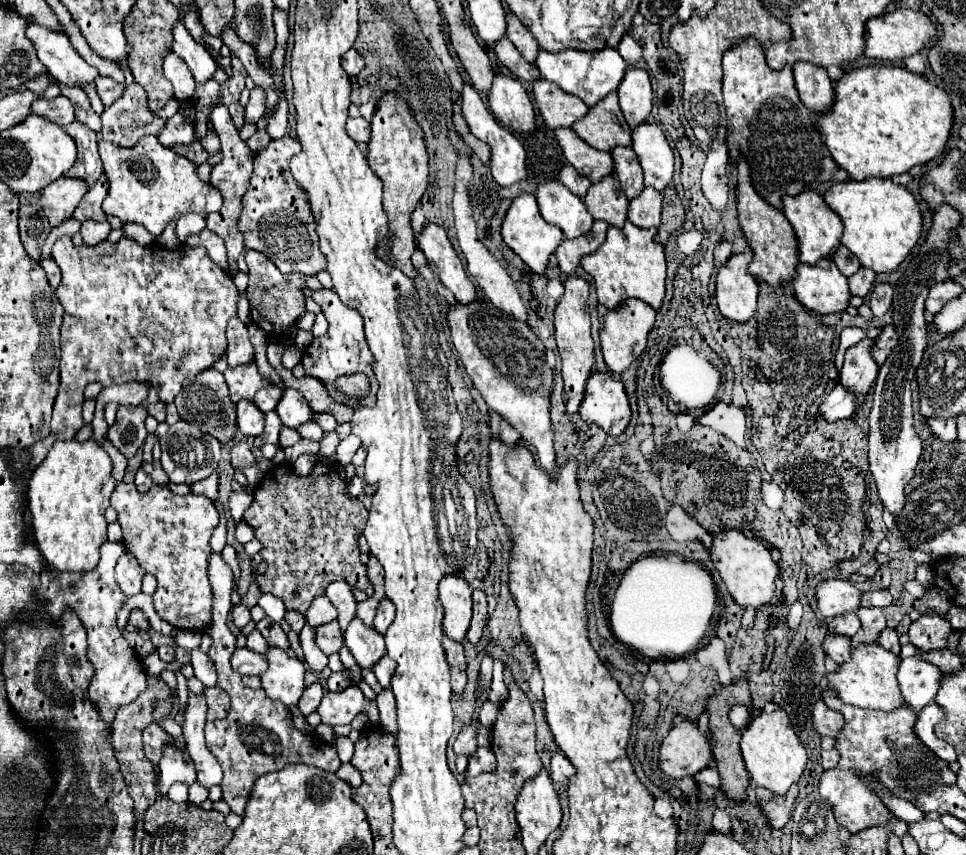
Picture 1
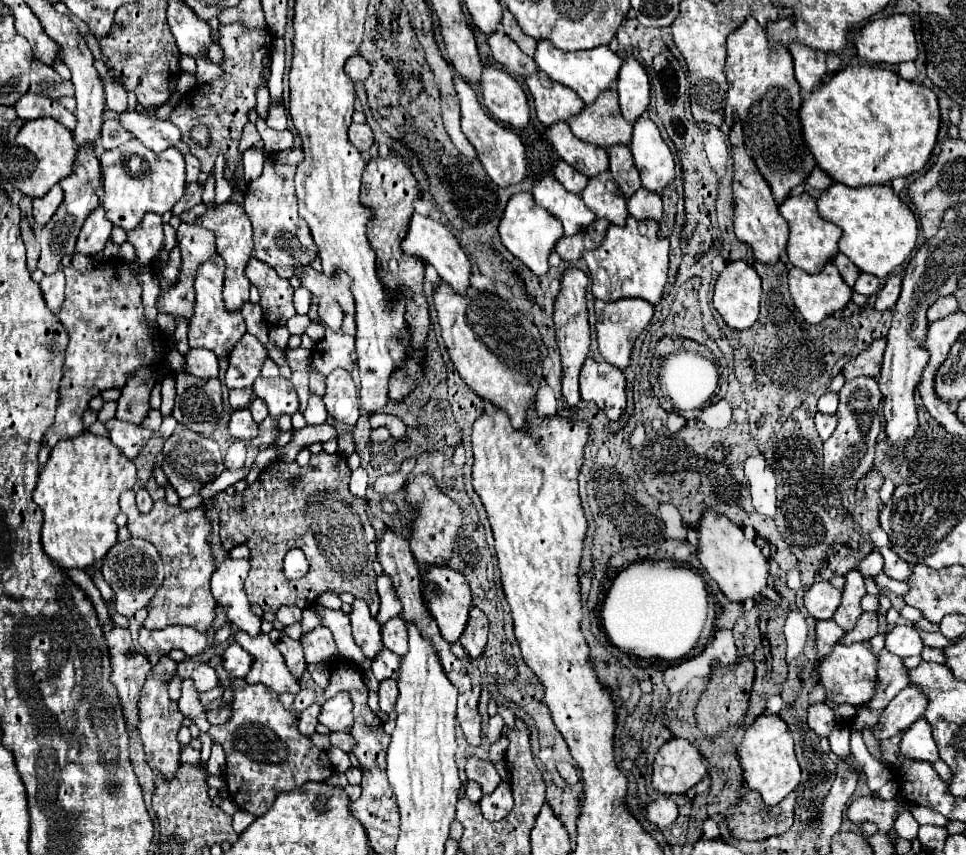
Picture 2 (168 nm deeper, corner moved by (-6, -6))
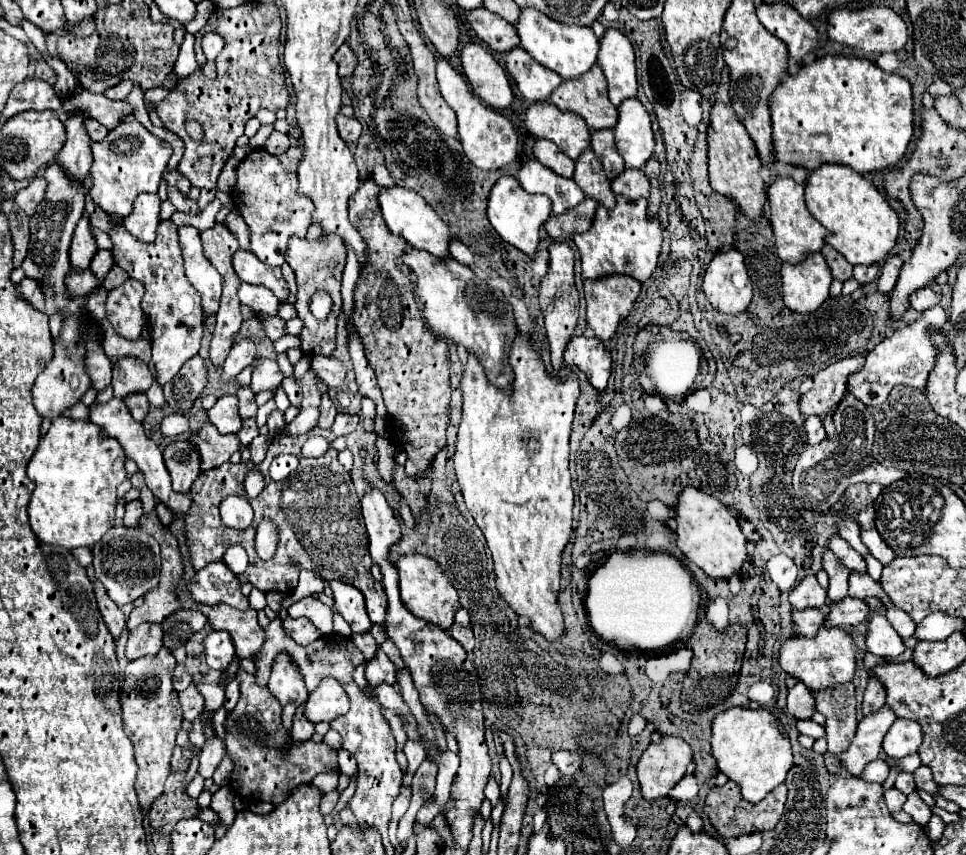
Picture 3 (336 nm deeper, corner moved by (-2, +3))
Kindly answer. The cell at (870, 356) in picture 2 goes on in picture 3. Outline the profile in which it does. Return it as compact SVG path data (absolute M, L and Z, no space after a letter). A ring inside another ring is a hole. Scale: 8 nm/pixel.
M866 355L846 357L846 359L840 359L832 365L828 365L826 369L818 371L814 375L814 387L806 395L802 395L800 411L806 417L824 415L824 413L832 411L846 393L848 377L864 367L864 357Z

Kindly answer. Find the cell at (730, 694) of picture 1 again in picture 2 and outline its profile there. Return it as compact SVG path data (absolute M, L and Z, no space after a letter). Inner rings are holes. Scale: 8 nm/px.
M742 656L736 660L736 664L732 666L712 666L712 674L710 674L710 682L706 686L706 690L702 692L696 710L694 710L694 718L698 728L706 734L706 736L716 736L722 730L728 730L734 724L740 724L746 710L748 710L748 696L754 684L754 662L750 656Z

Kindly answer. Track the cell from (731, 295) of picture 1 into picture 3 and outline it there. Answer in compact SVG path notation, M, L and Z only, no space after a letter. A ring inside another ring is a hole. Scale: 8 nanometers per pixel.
M730 249L728 253L716 253L706 269L702 287L704 287L708 301L712 303L712 307L716 311L726 313L726 315L744 313L752 301L752 281L748 277L748 269L744 265L744 255L736 249Z

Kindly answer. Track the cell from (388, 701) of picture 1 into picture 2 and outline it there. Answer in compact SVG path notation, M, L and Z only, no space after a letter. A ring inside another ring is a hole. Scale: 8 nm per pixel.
M388 678L384 682L380 682L378 688L378 696L380 696L380 708L390 714L394 710L394 702L398 698L398 682L394 678Z

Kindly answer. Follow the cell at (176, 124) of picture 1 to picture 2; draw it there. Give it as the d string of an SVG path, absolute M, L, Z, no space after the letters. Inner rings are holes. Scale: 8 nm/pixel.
M122 112L116 116L134 138L138 138L146 148L162 152L180 140L180 130L170 120L156 120L138 112Z

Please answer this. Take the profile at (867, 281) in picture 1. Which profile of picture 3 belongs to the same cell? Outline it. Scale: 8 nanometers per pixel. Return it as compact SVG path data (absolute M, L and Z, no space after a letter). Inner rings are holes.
M856 265L854 267L854 279L864 285L864 283L870 283L878 277L878 267L872 267L872 265Z

